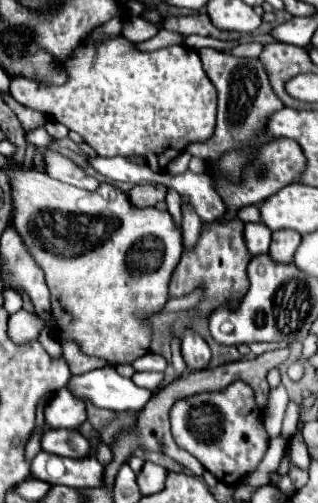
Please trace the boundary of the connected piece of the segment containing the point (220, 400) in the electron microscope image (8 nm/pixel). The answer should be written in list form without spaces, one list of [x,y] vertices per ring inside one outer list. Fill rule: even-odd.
[[[241,380],[229,384],[223,392],[203,392],[185,400],[177,400],[171,408],[171,432],[179,448],[193,454],[205,466],[205,470],[209,470],[219,482],[227,486],[237,486],[241,478],[245,478],[245,474],[253,472],[269,448],[265,446],[269,444],[269,434],[261,424],[261,410],[255,402],[255,392]]]

